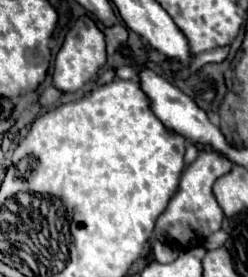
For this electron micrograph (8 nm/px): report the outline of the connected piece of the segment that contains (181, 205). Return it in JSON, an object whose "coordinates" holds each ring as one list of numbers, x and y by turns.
{"coordinates":[[202,150,200,156,196,158,196,162,192,162,178,184,176,194,170,198,166,210,160,214,158,222,156,222,156,230,166,234,174,244,178,246,198,246,202,244,212,232,220,230,220,224,224,220,222,208,218,206,214,194,212,194,212,184,226,172,230,172,232,164,218,152,214,150]]}

